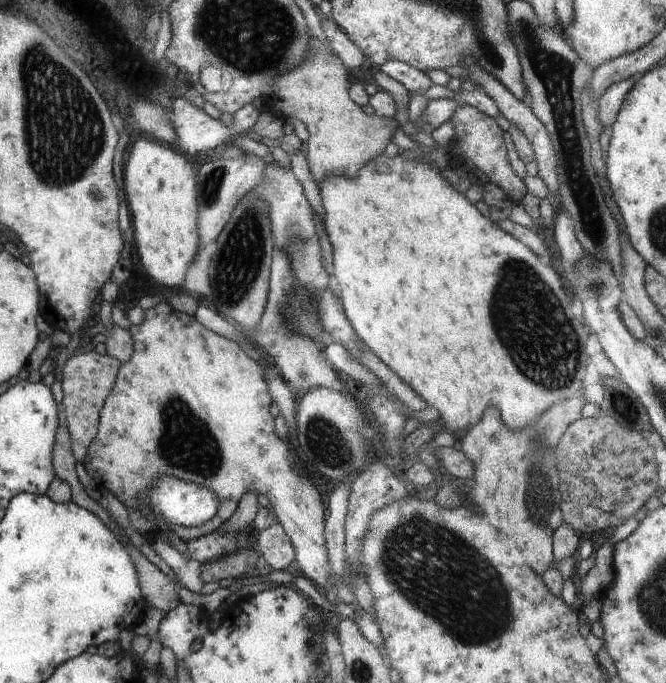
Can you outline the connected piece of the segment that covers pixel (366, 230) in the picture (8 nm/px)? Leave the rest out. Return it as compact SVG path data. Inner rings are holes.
M381 153L365 163L355 177L327 175L317 185L324 207L323 221L333 251L333 262L329 268L343 314L359 340L410 385L429 407L436 408L447 428L453 431L468 430L482 419L487 407L498 407L506 427L512 431L522 431L528 424L536 422L537 417L554 404L574 397L583 390L583 379L589 363L589 357L585 353L589 332L571 312L572 295L564 290L562 276L559 276L550 264L540 262L538 256L521 241L510 237L510 234L501 230L489 217L482 215L465 194L461 194L447 182L441 171L424 161L407 157L405 153L394 158L388 158Z

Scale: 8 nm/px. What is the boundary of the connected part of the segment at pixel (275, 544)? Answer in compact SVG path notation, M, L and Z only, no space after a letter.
M276 521L272 527L267 530L257 532L256 552L275 570L283 574L284 568L295 559L295 551L284 528Z

